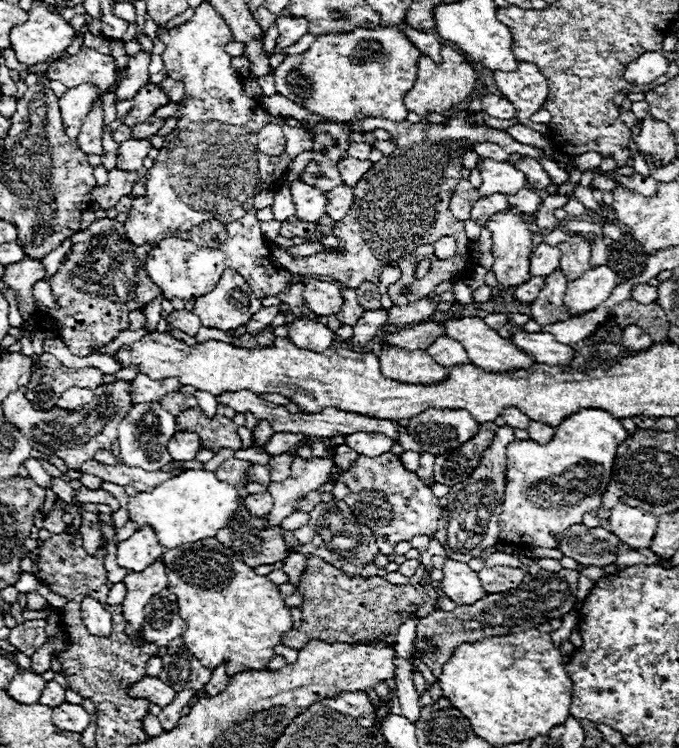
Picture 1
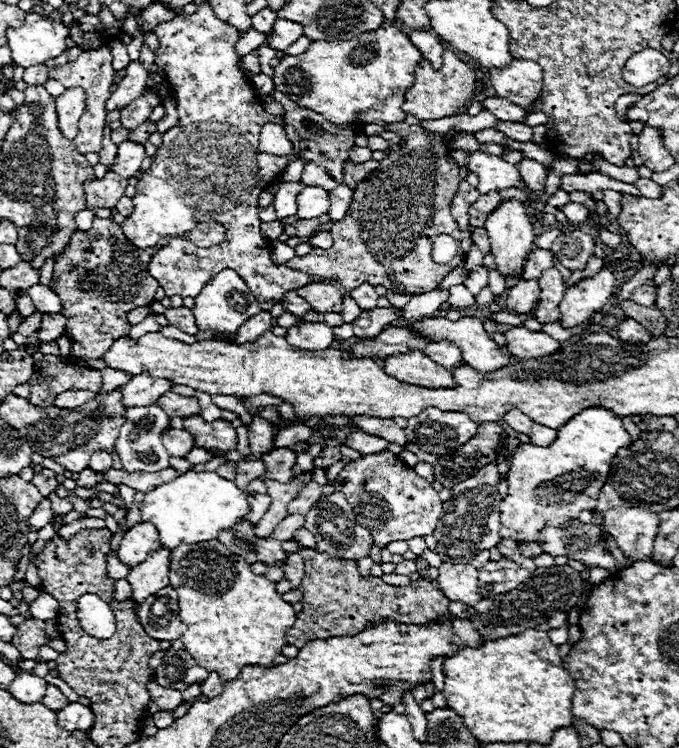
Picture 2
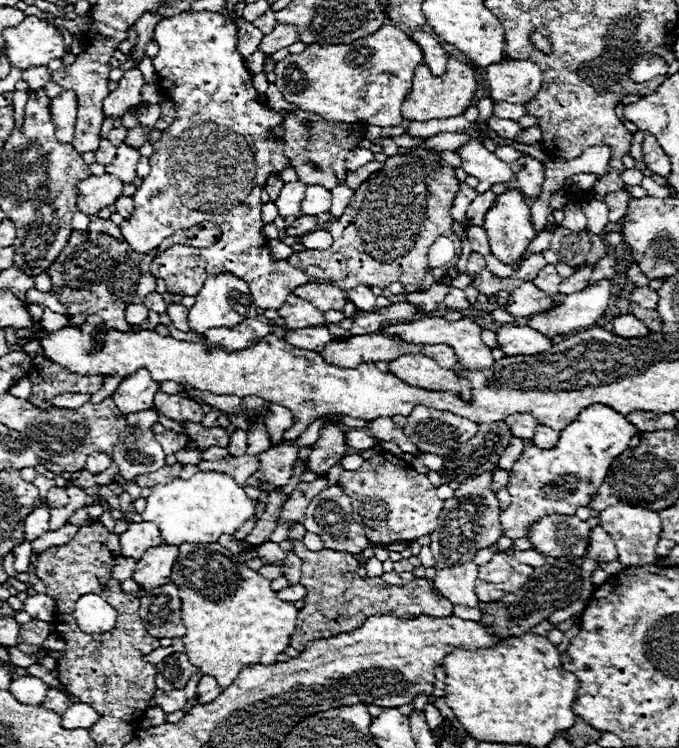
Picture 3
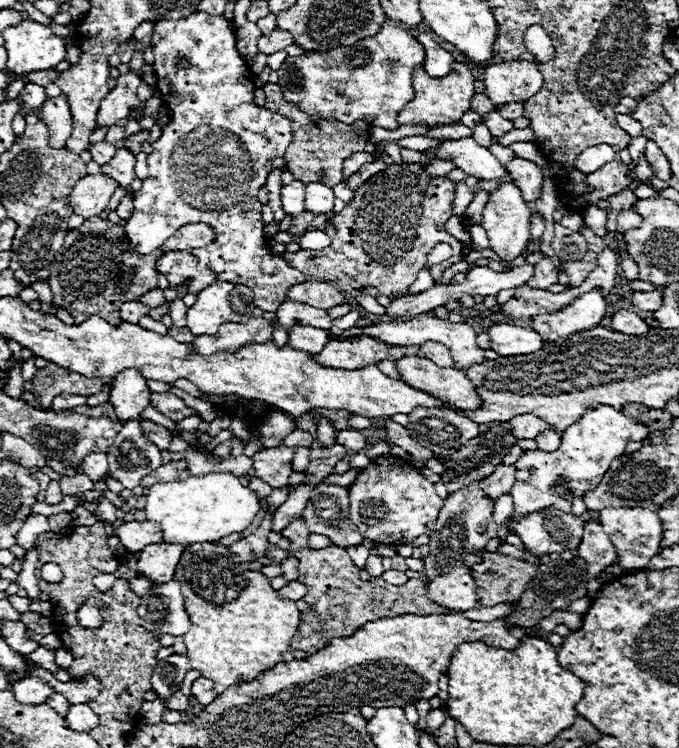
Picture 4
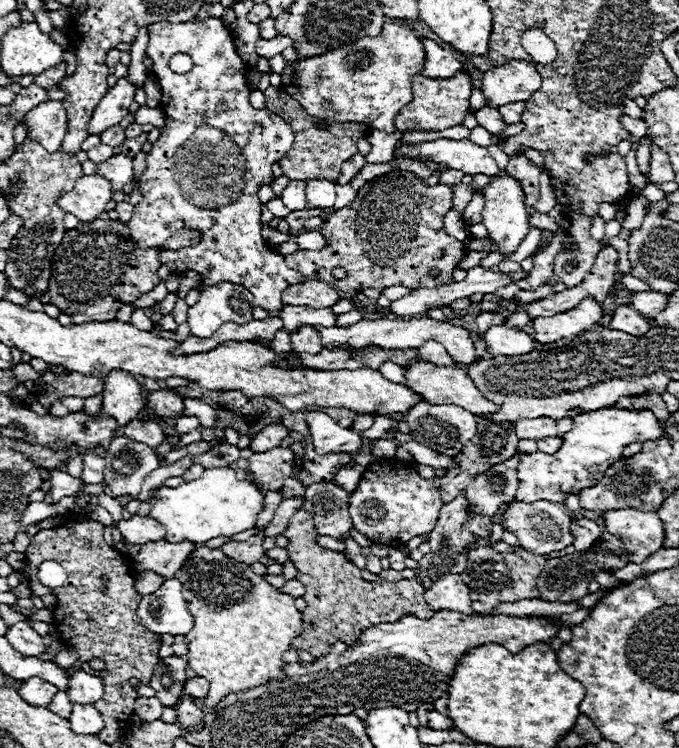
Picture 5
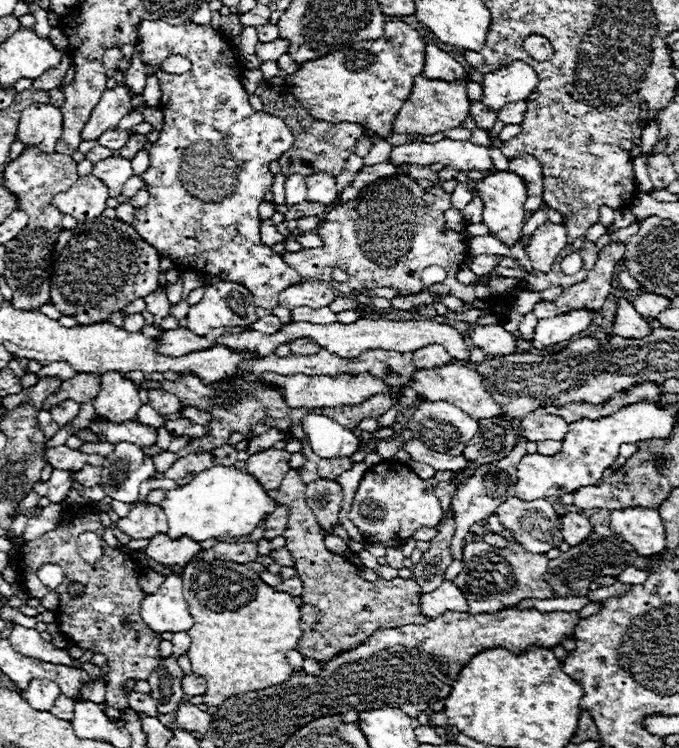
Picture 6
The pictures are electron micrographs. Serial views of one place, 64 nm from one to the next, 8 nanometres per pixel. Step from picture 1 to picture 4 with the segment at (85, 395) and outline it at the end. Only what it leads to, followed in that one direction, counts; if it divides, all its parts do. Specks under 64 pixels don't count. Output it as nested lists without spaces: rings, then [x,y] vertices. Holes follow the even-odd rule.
[[[68,394],[56,396],[56,400],[52,400],[52,410],[56,410],[56,412],[60,412],[60,410],[72,410],[76,406],[86,404],[86,400],[88,400],[86,396],[68,396]]]

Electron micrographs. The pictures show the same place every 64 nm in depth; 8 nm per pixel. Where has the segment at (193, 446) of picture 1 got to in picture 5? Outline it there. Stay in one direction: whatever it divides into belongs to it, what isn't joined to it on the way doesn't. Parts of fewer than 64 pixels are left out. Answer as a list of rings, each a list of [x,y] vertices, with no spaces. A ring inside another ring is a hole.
[[[132,420],[128,426],[122,426],[116,432],[116,436],[120,436],[120,432],[124,432],[126,436],[132,436],[132,440],[140,440],[140,442],[148,444],[150,448],[158,448],[166,438],[166,434],[164,434],[160,424],[142,422],[142,420]]]

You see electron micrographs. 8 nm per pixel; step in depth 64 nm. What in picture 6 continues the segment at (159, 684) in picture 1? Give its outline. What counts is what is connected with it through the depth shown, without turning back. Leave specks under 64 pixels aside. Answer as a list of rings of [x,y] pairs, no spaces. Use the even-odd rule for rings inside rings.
[[[182,702],[180,708],[176,710],[176,724],[178,728],[184,728],[188,732],[208,732],[208,726],[212,722],[212,716],[204,710],[200,710],[198,706],[190,704],[190,702]]]

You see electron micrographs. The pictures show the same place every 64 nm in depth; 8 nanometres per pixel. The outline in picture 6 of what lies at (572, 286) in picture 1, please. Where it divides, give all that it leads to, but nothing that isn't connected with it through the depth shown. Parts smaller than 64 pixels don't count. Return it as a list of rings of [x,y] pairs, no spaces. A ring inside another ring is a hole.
[[[582,308],[582,310],[572,310],[568,314],[560,314],[554,318],[540,318],[532,342],[538,350],[544,350],[552,344],[558,344],[562,340],[570,340],[574,334],[586,330],[592,324],[594,310]]]

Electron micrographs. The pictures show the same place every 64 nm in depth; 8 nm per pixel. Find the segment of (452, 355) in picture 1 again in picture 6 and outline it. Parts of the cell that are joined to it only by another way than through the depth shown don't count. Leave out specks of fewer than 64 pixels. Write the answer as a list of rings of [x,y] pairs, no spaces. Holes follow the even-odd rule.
[[[428,344],[414,352],[414,364],[416,368],[432,368],[440,364],[450,364],[450,354],[440,344]]]

